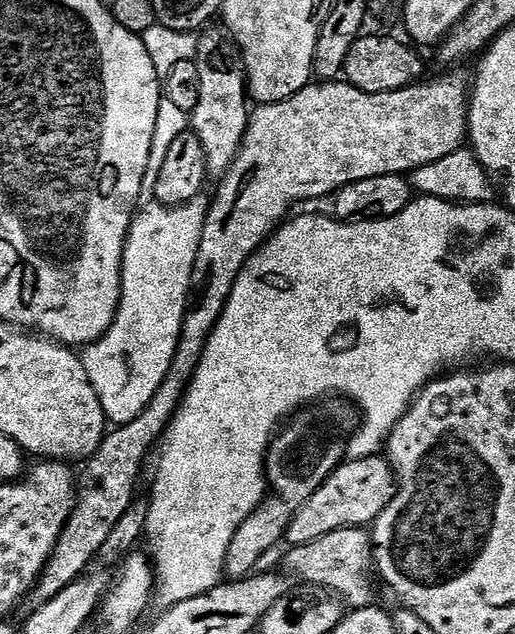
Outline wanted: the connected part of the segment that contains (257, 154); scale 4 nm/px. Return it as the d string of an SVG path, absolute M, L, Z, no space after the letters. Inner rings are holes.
M446 72L443 78L438 78L435 82L422 80L413 86L406 86L403 90L379 94L364 92L345 80L318 80L290 98L259 105L251 113L242 146L225 174L221 175L219 182L222 183L219 184L218 191L209 199L203 235L200 236L199 251L196 252L195 266L192 268L186 314L183 316L179 344L172 357L171 367L148 406L131 423L115 425L102 439L97 452L85 463L86 471L80 474L76 484L76 501L69 518L66 519L54 554L28 595L31 607L48 604L52 596L64 592L68 584L87 573L89 566L86 565L101 555L104 540L108 540L112 528L120 524L120 516L124 516L124 512L128 512L128 508L136 500L134 489L137 488L138 477L142 474L142 461L149 456L153 446L155 449L156 443L165 435L166 427L178 413L178 407L181 406L189 382L200 364L210 334L228 304L228 296L236 284L238 274L245 268L250 257L274 233L279 223L291 213L289 210L297 202L310 202L313 198L329 199L348 184L356 184L356 180L372 180L372 176L389 174L409 176L424 168L424 164L433 164L435 160L452 156L452 152L463 149L468 138L468 78L467 75L465 78L462 74L450 73L454 72Z

